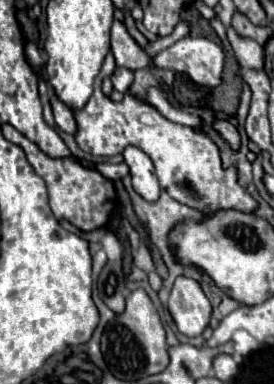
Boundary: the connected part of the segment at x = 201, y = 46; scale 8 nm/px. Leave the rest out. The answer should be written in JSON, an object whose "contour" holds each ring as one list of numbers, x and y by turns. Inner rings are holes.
{"contour":[[186,36,154,56,152,64,186,74,198,86,216,88,222,82,224,60,226,54,220,44,202,36]]}

